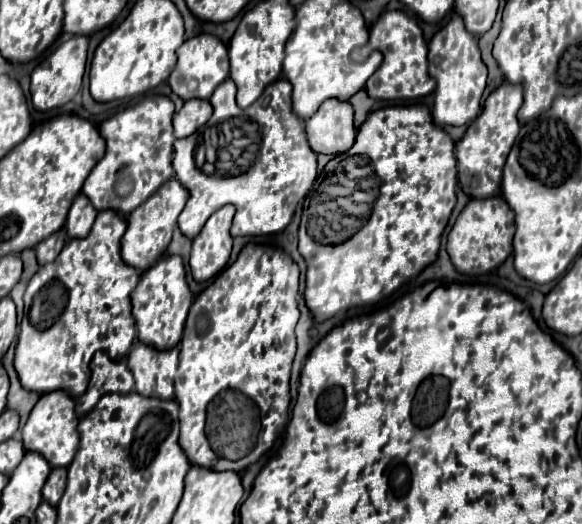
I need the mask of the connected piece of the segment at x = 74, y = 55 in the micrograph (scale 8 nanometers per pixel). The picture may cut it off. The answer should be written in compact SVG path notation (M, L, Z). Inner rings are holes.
M73 36L47 56L31 74L31 100L37 110L51 110L67 104L81 88L81 78L87 62L87 38Z

